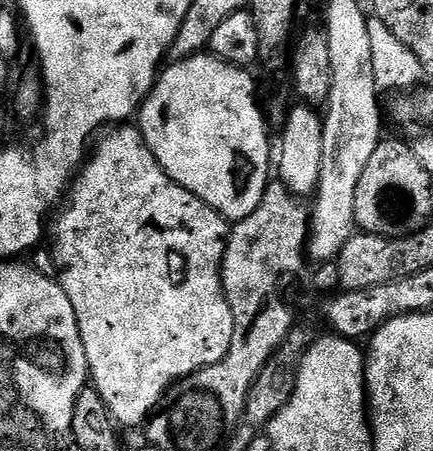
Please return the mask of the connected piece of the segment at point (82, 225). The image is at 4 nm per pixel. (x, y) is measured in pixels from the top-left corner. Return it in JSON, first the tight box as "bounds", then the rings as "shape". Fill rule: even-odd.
{"bounds":[49,125,235,428],"shape":[[[119,125],[107,134],[98,140],[100,143],[99,148],[97,148],[98,143],[94,148],[95,156],[93,156],[93,151],[90,158],[84,162],[65,196],[65,202],[58,208],[57,214],[54,216],[54,219],[56,218],[55,228],[52,231],[50,228],[49,231],[49,250],[55,259],[59,283],[65,289],[69,301],[73,301],[73,313],[77,313],[77,325],[81,329],[81,341],[85,345],[90,382],[95,390],[101,393],[105,405],[111,410],[112,420],[116,424],[124,423],[127,427],[142,428],[180,379],[187,379],[193,373],[197,373],[209,365],[217,365],[217,361],[221,361],[229,353],[235,332],[235,322],[233,313],[229,309],[229,301],[223,295],[223,276],[221,274],[223,254],[227,248],[229,223],[213,208],[205,205],[205,201],[201,201],[196,195],[189,193],[167,176],[165,169],[161,169],[157,157],[153,157],[143,132],[139,130],[138,126]]]}

